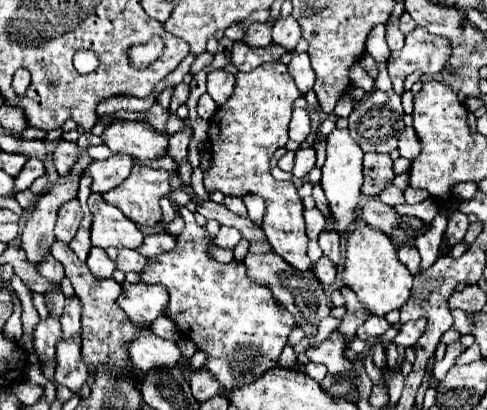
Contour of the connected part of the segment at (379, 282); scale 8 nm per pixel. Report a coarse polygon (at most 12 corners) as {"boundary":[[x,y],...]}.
{"boundary":[[382,232],[348,236],[342,280],[376,316],[408,300],[412,274]]}

